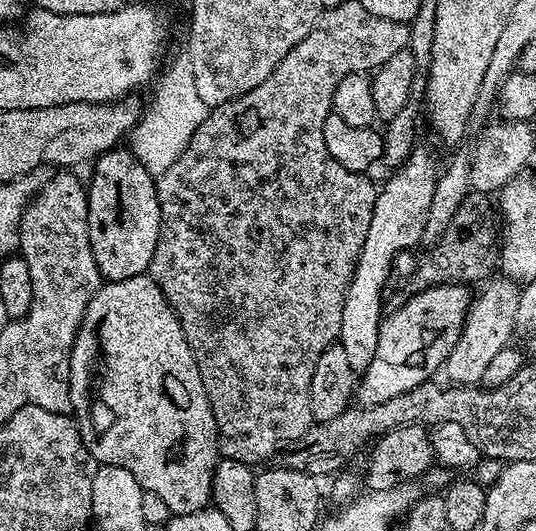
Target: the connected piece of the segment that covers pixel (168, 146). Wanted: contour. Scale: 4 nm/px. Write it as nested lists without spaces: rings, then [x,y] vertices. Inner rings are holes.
[[[190,79],[184,81],[172,81],[164,85],[156,93],[156,102],[143,110],[139,122],[133,127],[130,134],[130,148],[132,154],[146,167],[146,171],[153,175],[159,175],[186,151],[194,131],[208,116],[210,106],[202,103],[194,83]]]

